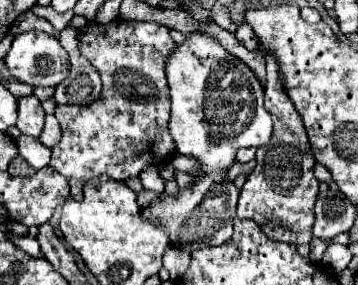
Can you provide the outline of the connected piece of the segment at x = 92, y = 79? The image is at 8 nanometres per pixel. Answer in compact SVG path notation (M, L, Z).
M73 28L61 30L59 42L69 52L71 72L65 84L57 86L55 102L57 104L79 104L79 106L87 106L95 102L101 94L101 78L99 78L97 68L87 58L83 58L83 54L79 52L75 30Z

